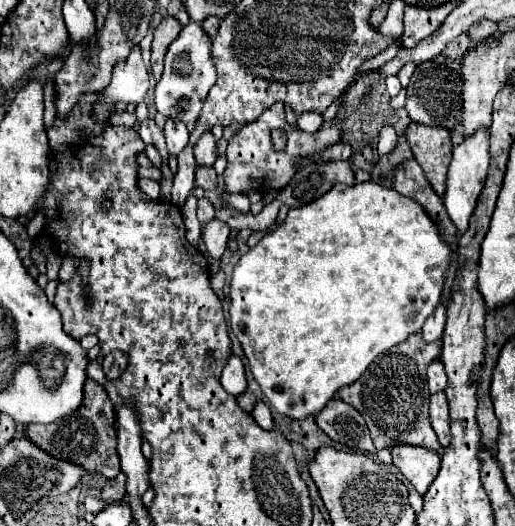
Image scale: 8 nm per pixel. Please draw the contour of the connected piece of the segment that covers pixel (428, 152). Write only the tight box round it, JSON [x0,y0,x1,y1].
[406,124,452,196]

